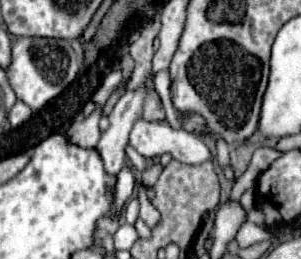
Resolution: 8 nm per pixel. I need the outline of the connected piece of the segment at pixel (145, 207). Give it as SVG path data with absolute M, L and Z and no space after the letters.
M139 188L139 202L141 202L139 218L141 218L149 228L155 228L155 224L159 224L159 210L147 200L143 188Z

